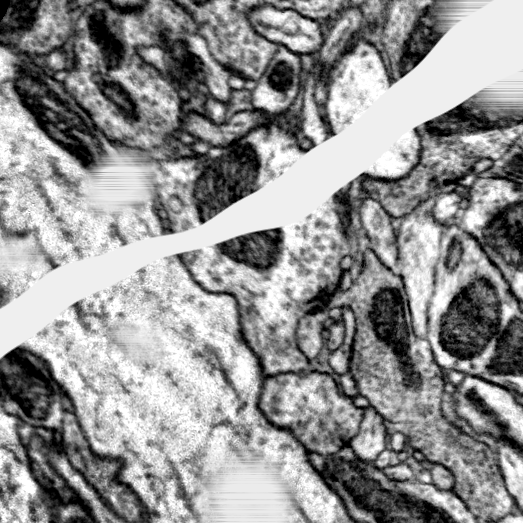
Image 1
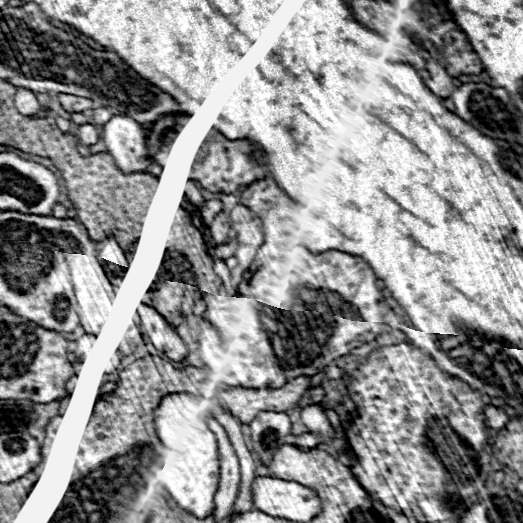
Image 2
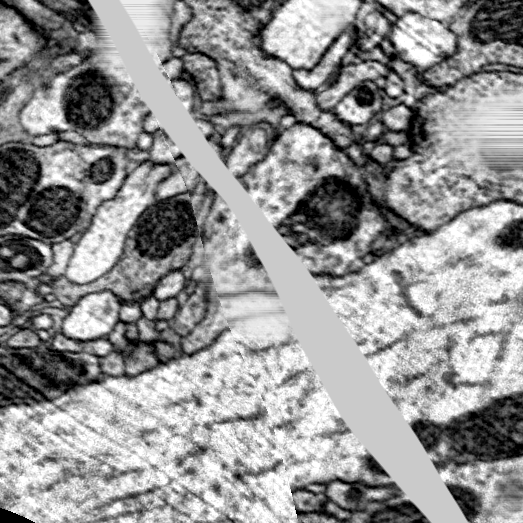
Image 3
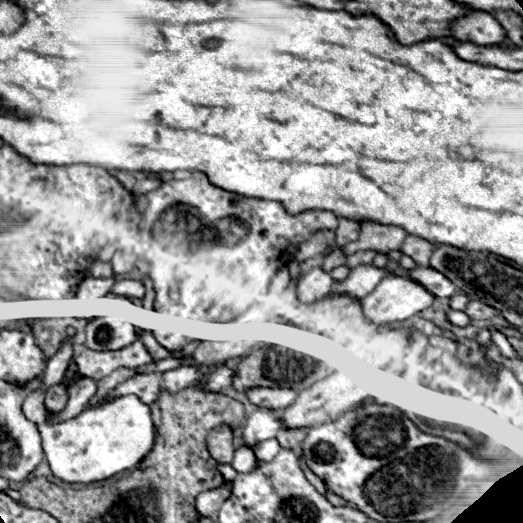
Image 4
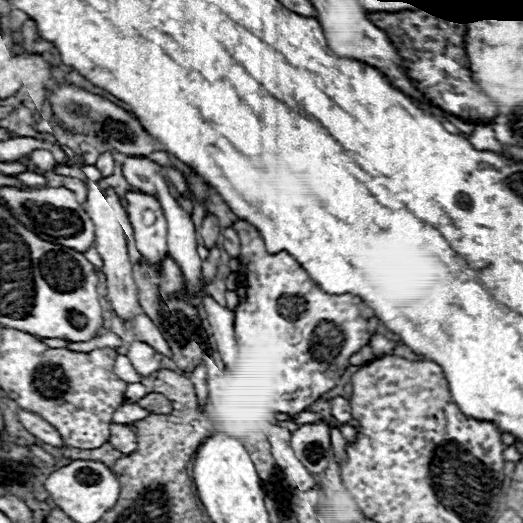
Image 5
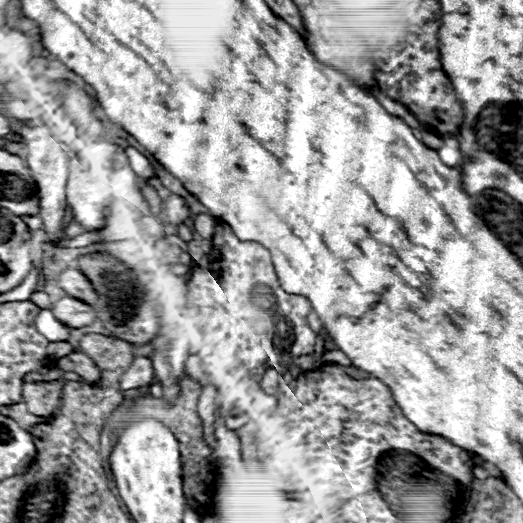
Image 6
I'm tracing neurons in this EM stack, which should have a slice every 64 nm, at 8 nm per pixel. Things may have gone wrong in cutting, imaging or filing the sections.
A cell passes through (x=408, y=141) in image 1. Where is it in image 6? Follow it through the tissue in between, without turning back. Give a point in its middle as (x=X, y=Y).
(x=148, y=476)

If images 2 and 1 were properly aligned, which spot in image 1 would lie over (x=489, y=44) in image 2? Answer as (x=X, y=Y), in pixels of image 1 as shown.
(x=12, y=459)

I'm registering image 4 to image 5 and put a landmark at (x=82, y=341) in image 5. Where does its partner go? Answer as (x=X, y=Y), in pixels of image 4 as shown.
(x=310, y=463)

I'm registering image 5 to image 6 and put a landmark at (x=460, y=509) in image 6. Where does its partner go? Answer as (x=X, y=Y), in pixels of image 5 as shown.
(x=498, y=498)

